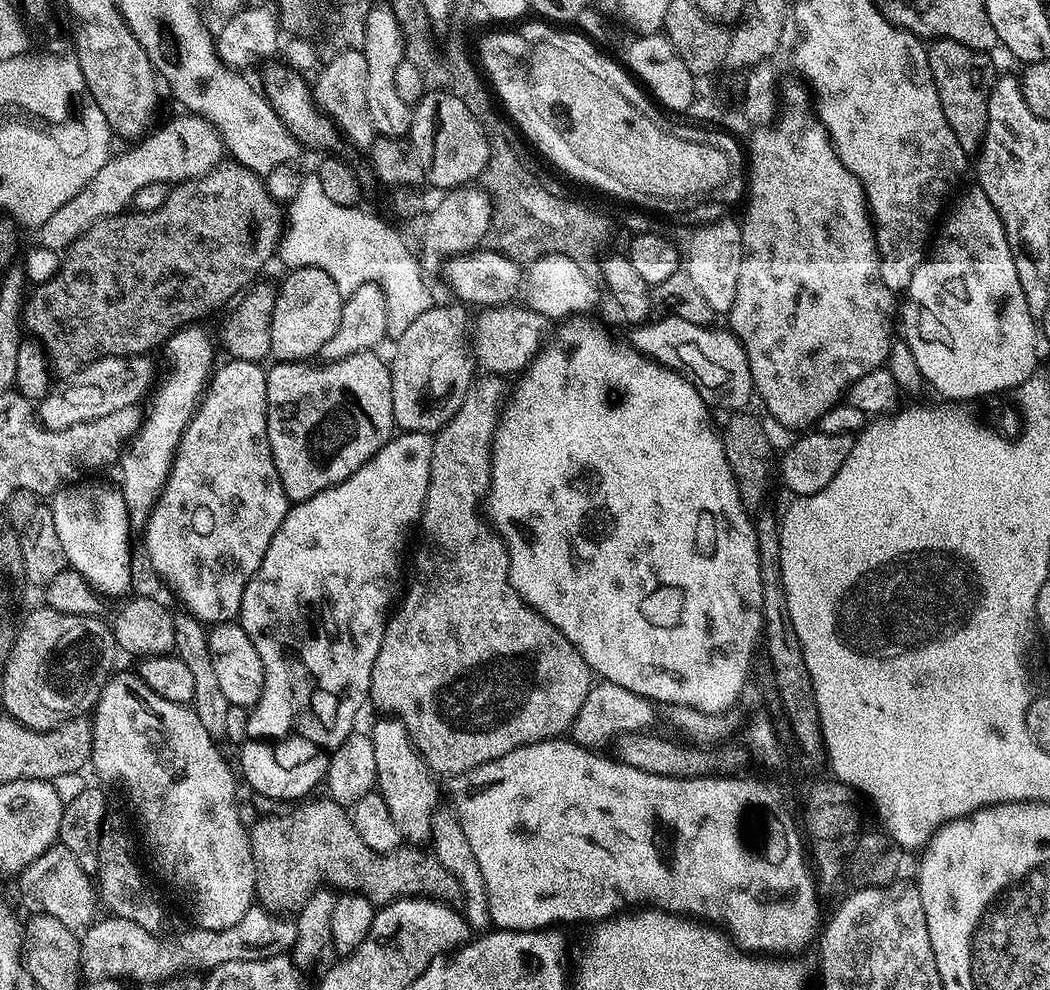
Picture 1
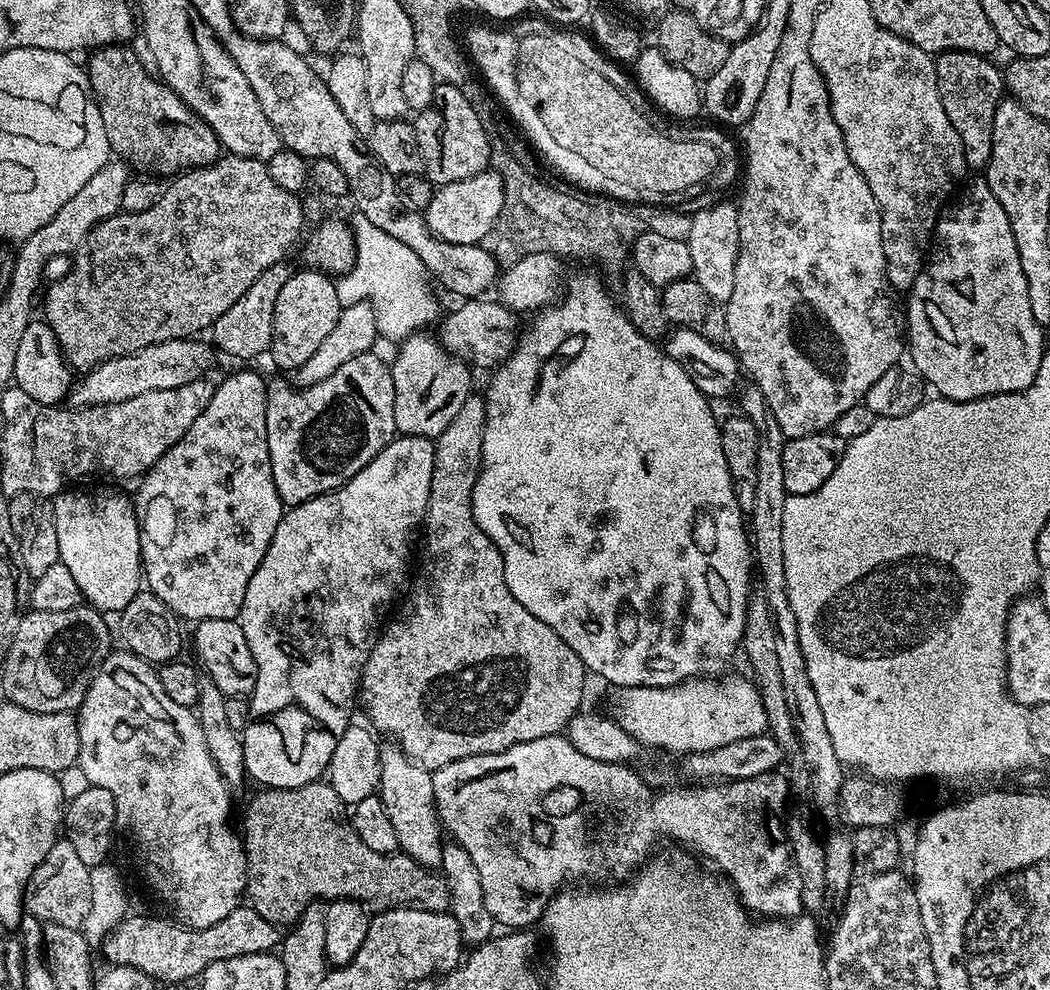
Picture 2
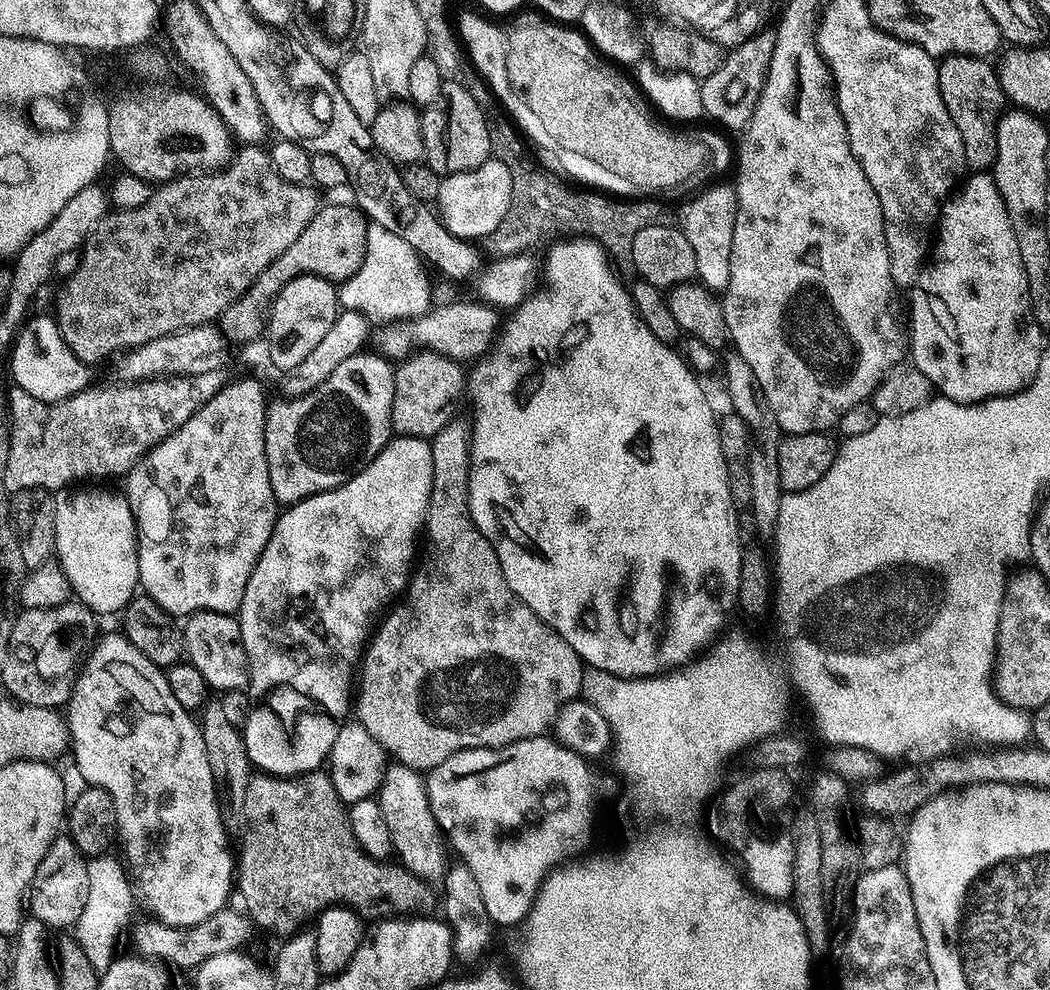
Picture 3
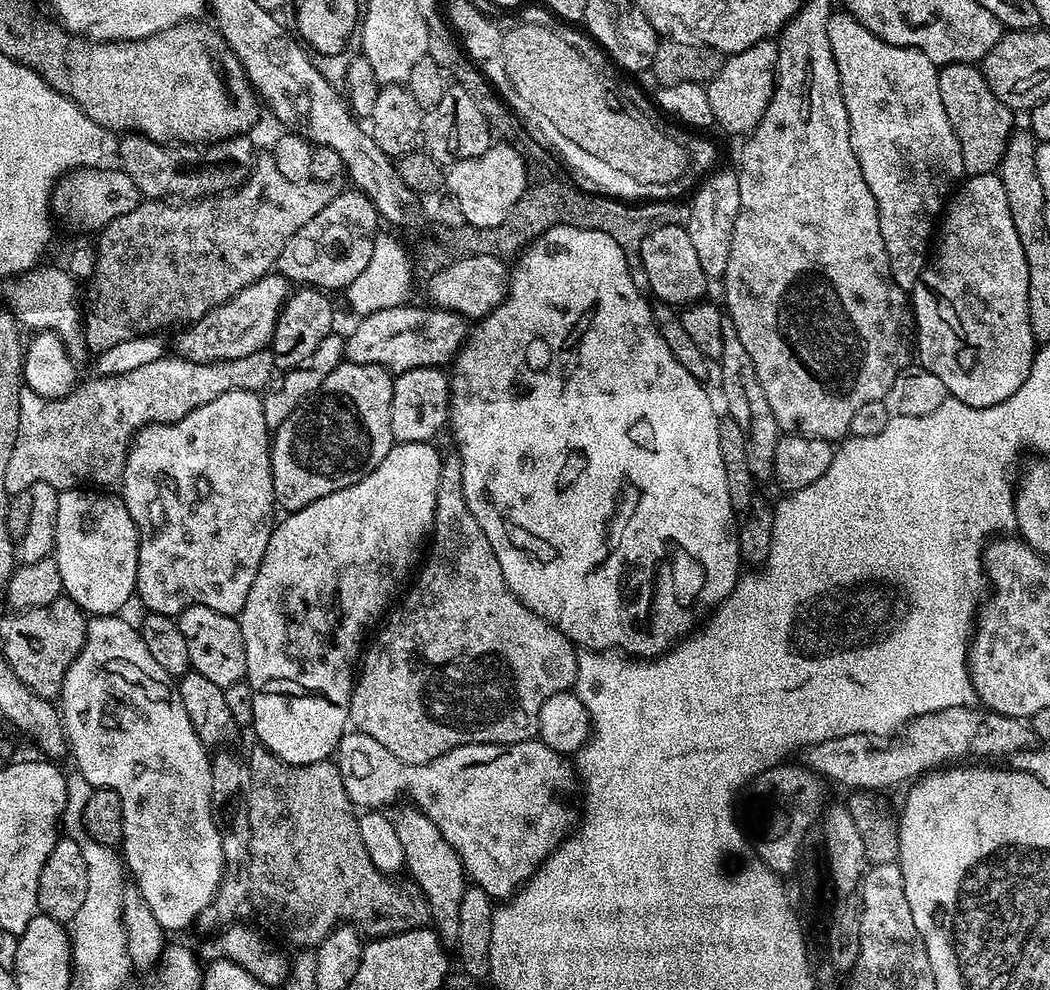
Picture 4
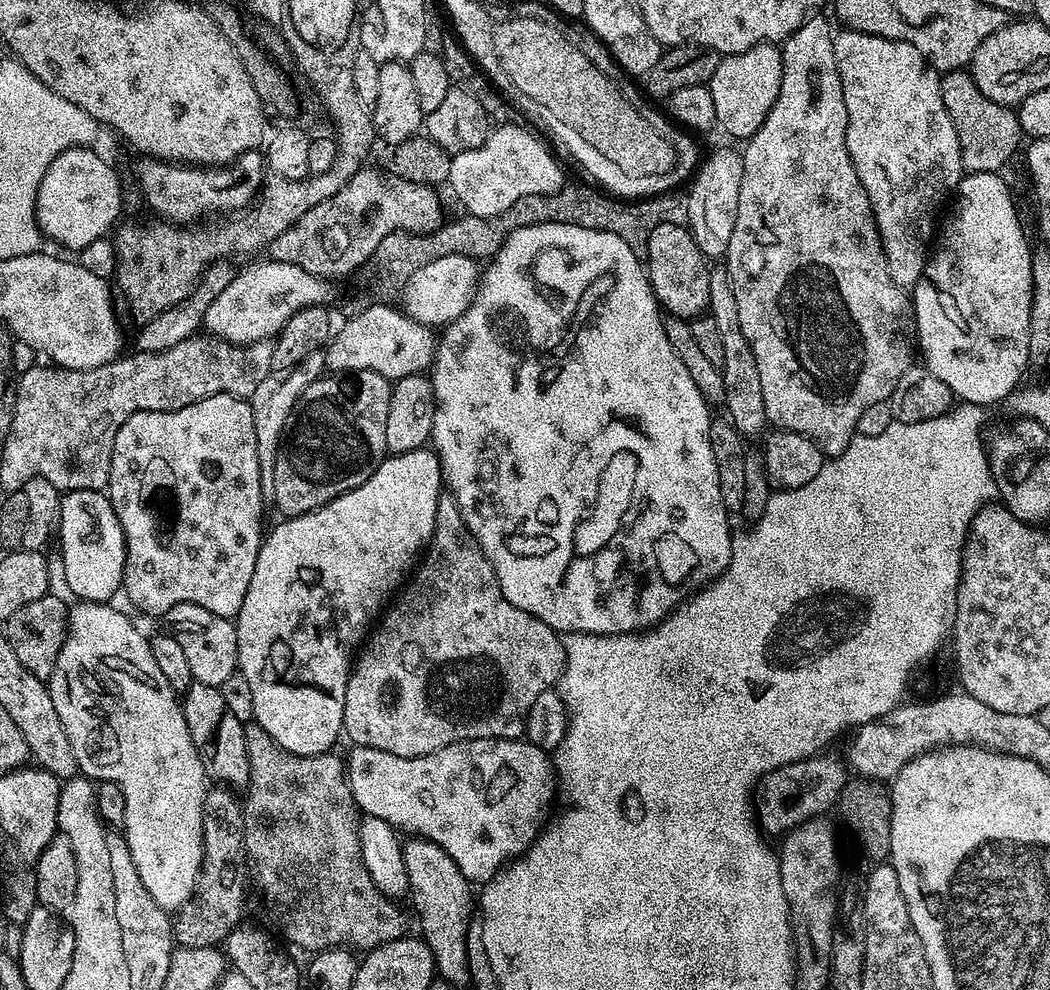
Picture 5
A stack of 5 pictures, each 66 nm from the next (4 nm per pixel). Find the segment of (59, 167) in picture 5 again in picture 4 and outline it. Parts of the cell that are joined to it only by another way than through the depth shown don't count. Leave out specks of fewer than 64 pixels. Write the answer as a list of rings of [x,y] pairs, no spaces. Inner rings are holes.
[[[85,166],[77,168],[60,177],[52,190],[51,211],[57,217],[61,216],[68,224],[80,228],[99,230],[109,224],[116,216],[129,212],[134,206],[142,202],[138,186],[130,182],[130,178],[119,174],[115,167],[100,168],[101,166]],[[57,212],[57,213],[56,213]]]

